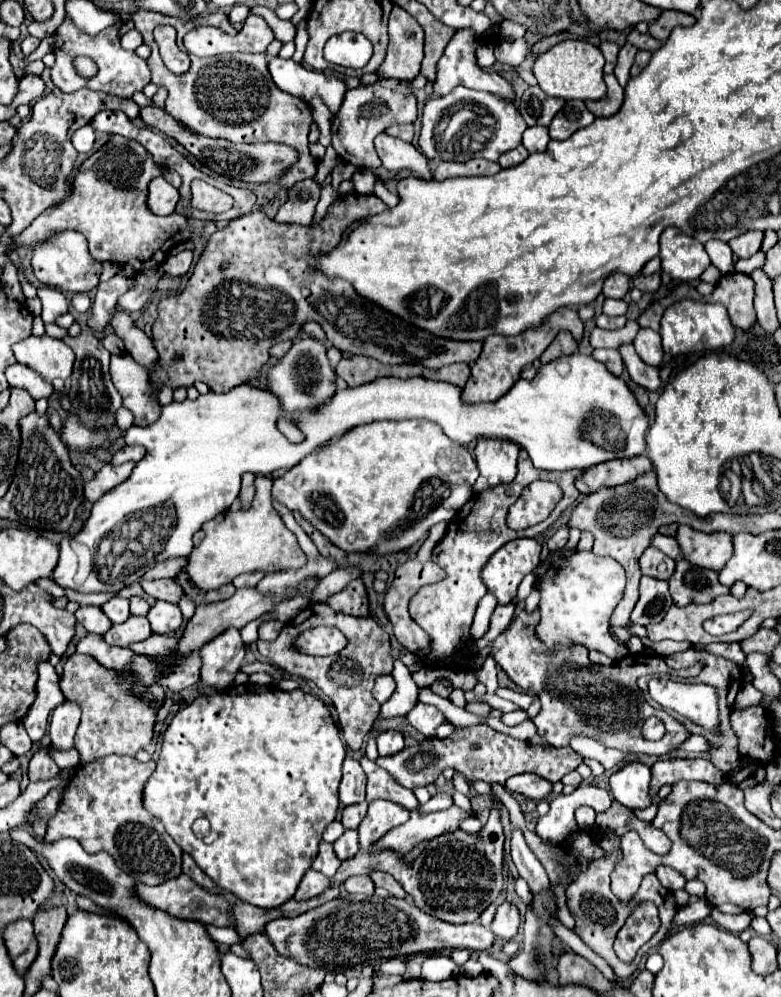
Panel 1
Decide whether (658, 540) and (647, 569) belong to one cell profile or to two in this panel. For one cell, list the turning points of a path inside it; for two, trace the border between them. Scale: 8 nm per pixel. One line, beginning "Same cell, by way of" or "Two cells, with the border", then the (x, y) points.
Two cells, with the border (650, 546), (659, 549), (660, 551), (662, 551), (662, 553), (669, 555), (672, 559), (675, 559), (676, 561)

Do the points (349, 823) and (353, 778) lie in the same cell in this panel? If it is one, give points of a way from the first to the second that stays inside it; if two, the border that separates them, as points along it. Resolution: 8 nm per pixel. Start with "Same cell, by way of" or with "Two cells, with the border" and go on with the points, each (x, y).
Two cells, with the border (343, 806), (352, 806), (358, 803), (365, 802)

